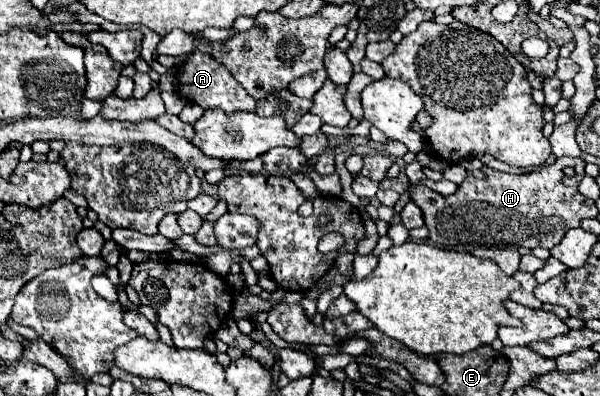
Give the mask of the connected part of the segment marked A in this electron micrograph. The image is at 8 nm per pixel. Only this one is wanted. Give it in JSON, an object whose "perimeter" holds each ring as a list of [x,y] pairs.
{"perimeter":[[[193,52],[191,58],[183,66],[179,66],[177,80],[179,80],[179,92],[187,100],[199,104],[203,110],[207,110],[207,108],[223,108],[227,114],[239,112],[239,110],[243,110],[243,112],[253,112],[255,110],[255,100],[231,76],[231,72],[209,54]]]}

